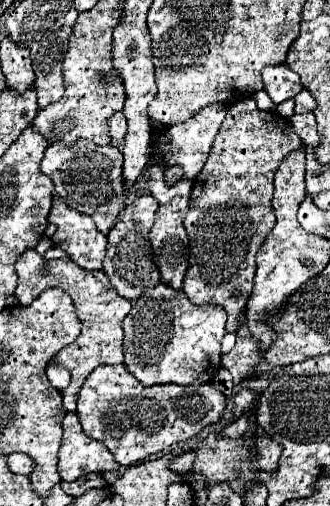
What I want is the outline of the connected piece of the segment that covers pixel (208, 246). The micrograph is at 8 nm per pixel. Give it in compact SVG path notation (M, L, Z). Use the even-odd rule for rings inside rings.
M242 98L240 102L234 102L230 106L228 118L220 126L212 142L208 162L202 168L202 172L194 178L190 194L190 210L184 218L184 226L190 238L190 258L182 290L194 304L222 306L228 314L226 322L228 332L236 332L242 324L238 318L246 308L246 302L252 292L254 272L256 272L254 258L276 222L271 205L274 194L274 172L284 160L284 156L292 150L304 150L304 146L300 144L300 138L296 138L292 126L288 126L288 118L280 116L278 112L262 112L256 108L252 98Z

